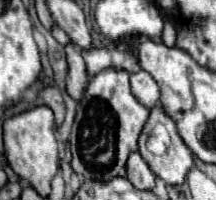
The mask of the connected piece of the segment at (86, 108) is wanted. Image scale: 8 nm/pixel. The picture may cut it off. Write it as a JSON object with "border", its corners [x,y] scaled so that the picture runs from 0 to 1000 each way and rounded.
{"border":[[[495,345],[440,375],[366,505],[347,615],[329,645],[319,725],[338,765],[329,835],[356,875],[421,905],[514,905],[523,885],[579,885],[579,825],[597,765],[634,755],[634,705],[690,555],[616,485],[597,445],[597,365]]]}

